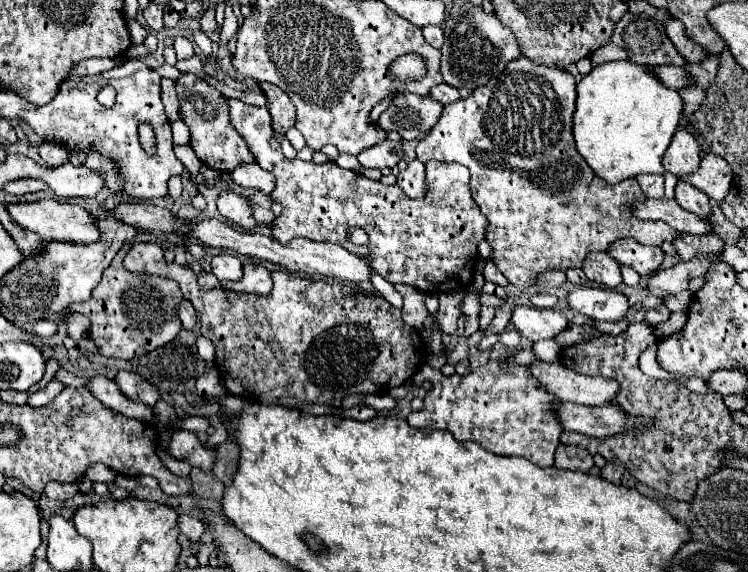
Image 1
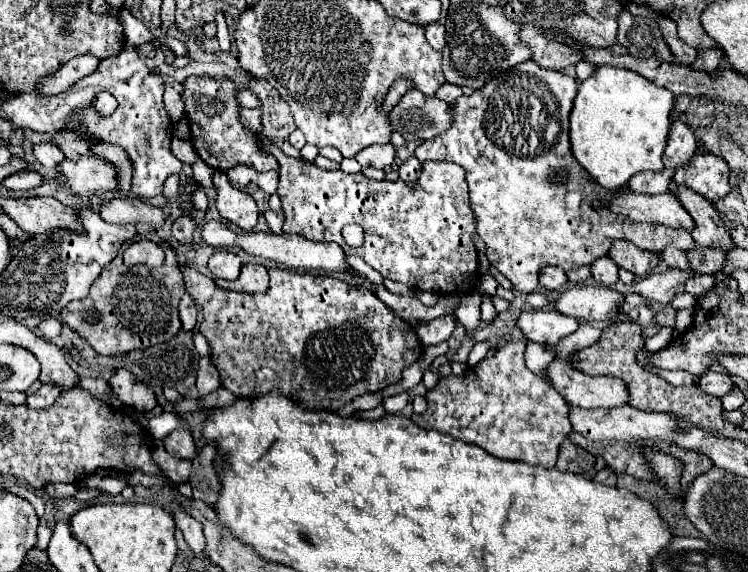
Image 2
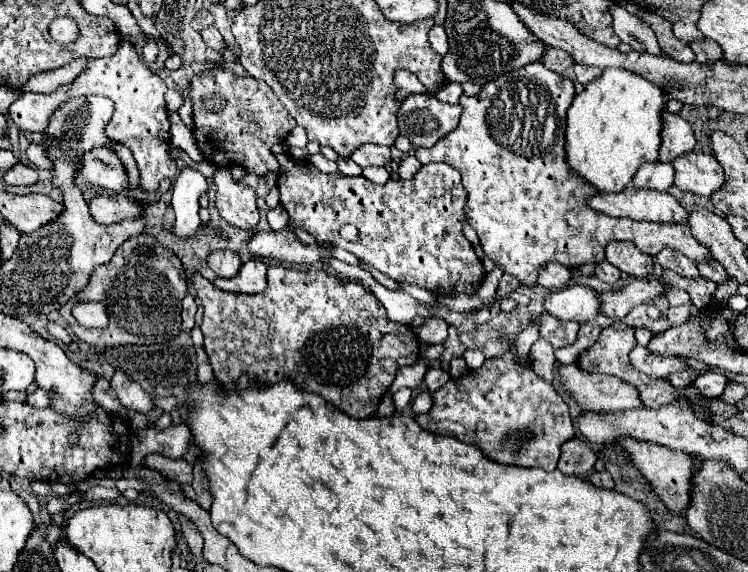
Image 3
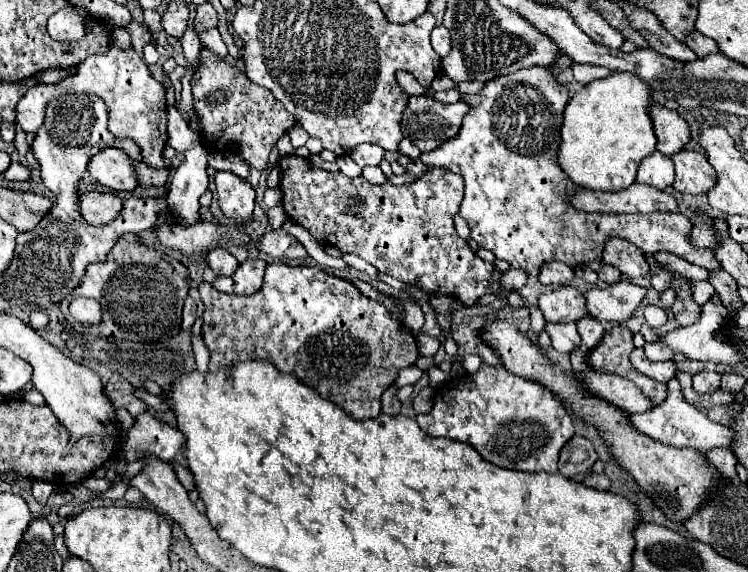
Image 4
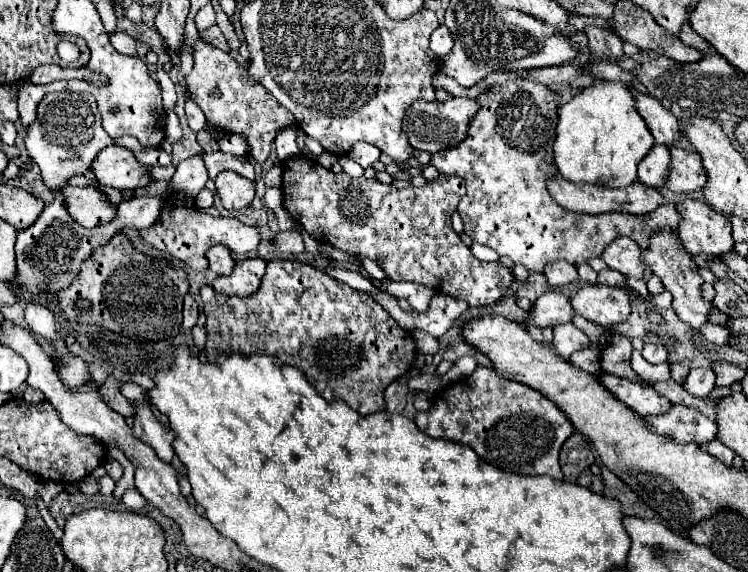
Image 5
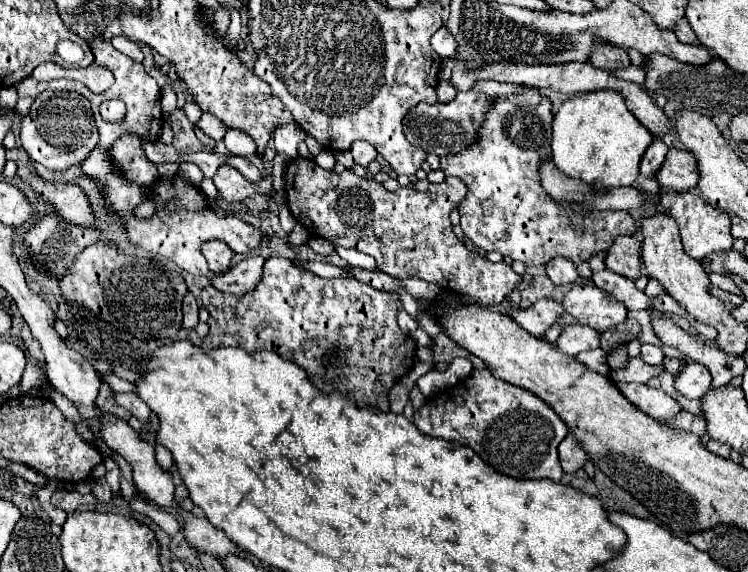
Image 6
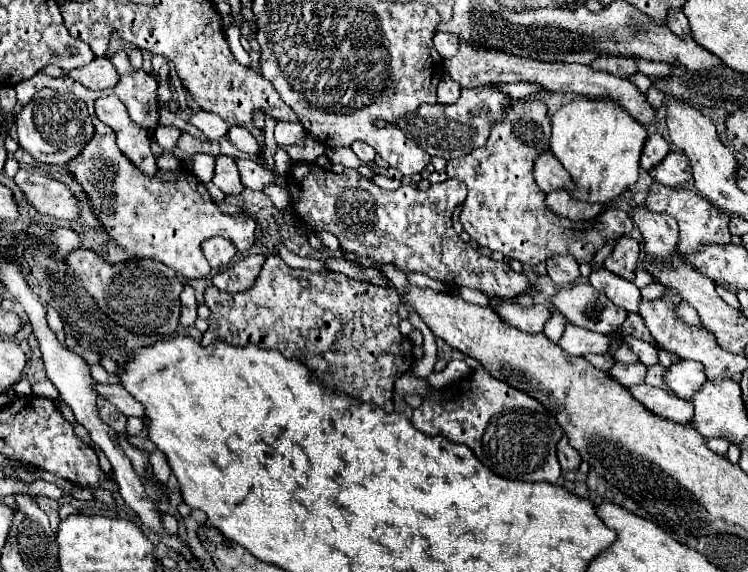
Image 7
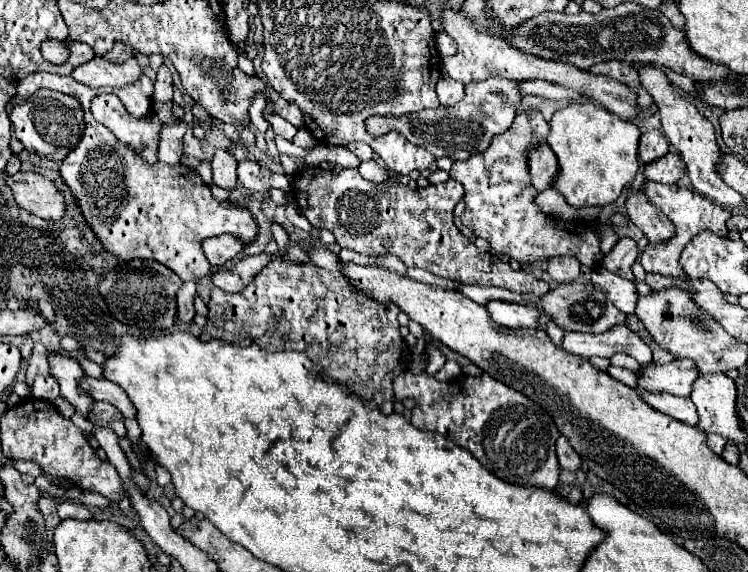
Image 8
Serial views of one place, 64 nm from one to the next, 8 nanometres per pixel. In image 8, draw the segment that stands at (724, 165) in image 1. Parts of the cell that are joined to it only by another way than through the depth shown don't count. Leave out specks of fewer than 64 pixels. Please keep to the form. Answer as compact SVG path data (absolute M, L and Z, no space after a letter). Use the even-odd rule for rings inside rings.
M666 154L664 158L650 162L644 170L648 180L662 182L662 184L678 184L678 180L686 174L684 160L680 160L680 154Z

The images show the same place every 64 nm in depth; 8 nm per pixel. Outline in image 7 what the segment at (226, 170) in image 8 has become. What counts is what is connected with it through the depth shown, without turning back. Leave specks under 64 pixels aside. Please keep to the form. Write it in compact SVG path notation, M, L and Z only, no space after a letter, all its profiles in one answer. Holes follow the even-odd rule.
M218 156L216 158L216 172L212 182L226 194L226 196L238 196L246 186L240 180L238 168L234 164L234 158L230 156Z

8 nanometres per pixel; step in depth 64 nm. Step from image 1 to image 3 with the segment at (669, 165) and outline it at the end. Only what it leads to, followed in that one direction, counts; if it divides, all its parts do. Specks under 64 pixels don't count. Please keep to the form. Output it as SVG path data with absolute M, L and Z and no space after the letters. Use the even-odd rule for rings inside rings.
M664 110L664 128L662 128L662 146L660 146L660 160L664 164L672 164L674 158L692 152L696 146L696 138L692 128L686 120L678 114L670 114Z

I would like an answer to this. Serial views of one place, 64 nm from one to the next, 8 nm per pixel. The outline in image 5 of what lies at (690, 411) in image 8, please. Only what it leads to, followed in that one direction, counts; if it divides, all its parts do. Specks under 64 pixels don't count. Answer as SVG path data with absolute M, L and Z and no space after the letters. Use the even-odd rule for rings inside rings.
M604 372L598 374L598 380L600 380L600 384L604 384L604 388L608 392L612 392L612 396L616 396L620 402L624 402L630 410L638 412L640 416L662 414L670 408L670 400L660 396L652 388L644 388L626 378L620 378L614 374L604 374Z

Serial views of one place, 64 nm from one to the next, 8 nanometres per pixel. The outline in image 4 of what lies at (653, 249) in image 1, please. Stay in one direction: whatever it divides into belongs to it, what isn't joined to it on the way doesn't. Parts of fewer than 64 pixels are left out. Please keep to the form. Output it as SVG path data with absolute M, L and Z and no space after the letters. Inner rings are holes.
M612 238L604 246L602 260L614 268L618 268L628 278L644 278L650 272L650 266L646 262L644 252L636 248L632 242L622 238Z

